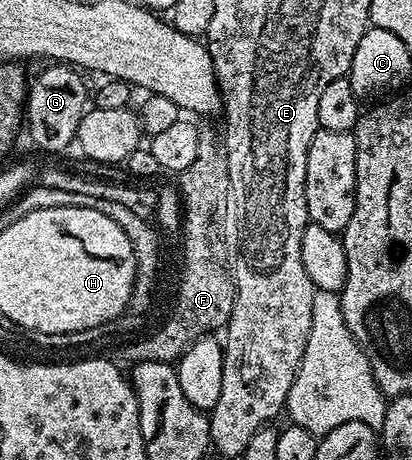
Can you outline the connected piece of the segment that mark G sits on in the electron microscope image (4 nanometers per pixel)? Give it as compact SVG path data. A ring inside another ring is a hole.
M50 62L45 66L47 68L35 80L33 77L32 83L29 85L24 105L24 124L25 127L30 127L30 140L40 151L62 152L69 144L71 147L75 143L82 116L88 110L86 84L82 81L83 73L77 67L57 62Z

